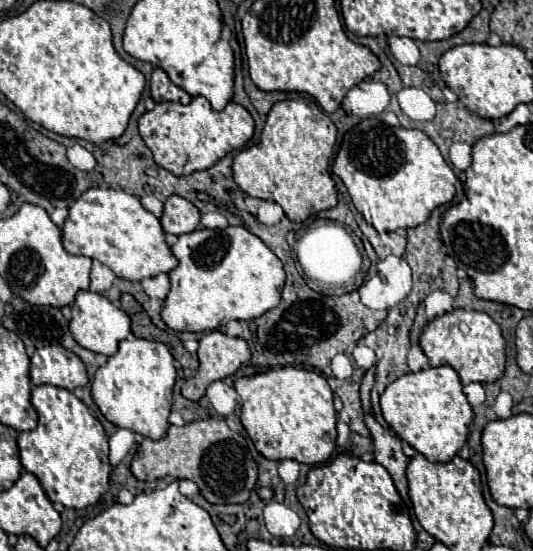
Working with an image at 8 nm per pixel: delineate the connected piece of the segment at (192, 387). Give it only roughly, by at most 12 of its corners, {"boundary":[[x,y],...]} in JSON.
{"boundary":[[219,330],[199,340],[199,370],[181,394],[199,400],[207,386],[251,358],[243,338]]}

